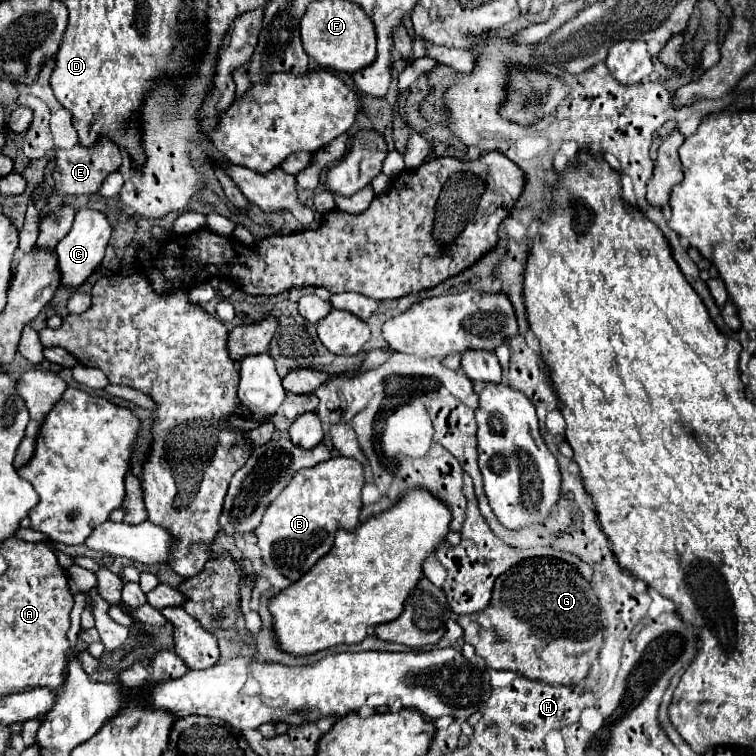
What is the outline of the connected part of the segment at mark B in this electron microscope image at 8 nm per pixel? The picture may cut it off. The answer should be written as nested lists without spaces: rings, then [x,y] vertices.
[[[332,457],[312,469],[302,469],[276,497],[256,527],[258,547],[268,567],[278,569],[290,581],[298,581],[310,567],[324,557],[338,529],[354,531],[362,509],[360,489],[364,485],[362,465],[348,457]]]

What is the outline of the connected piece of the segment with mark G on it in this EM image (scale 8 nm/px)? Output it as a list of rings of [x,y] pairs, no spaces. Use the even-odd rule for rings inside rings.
[[[546,557],[546,559],[526,559],[526,561],[520,561],[518,565],[514,565],[512,569],[508,569],[506,573],[502,573],[502,575],[496,579],[496,583],[494,583],[494,591],[492,591],[492,599],[490,599],[488,609],[484,609],[484,611],[480,611],[480,613],[468,613],[468,615],[464,615],[464,617],[458,617],[458,623],[460,623],[462,629],[464,629],[464,641],[470,643],[470,645],[476,649],[476,655],[480,655],[490,669],[514,671],[514,673],[520,673],[520,675],[524,675],[524,677],[528,677],[528,679],[538,679],[538,681],[550,683],[550,685],[576,685],[576,683],[580,683],[580,681],[588,675],[592,663],[598,659],[598,651],[600,651],[600,647],[602,647],[600,607],[598,607],[598,599],[596,599],[592,587],[588,585],[586,579],[582,579],[582,577],[580,577],[572,567],[568,567],[564,561],[552,561],[550,557]],[[518,605],[522,605],[522,609],[528,609],[528,607],[530,607],[530,609],[536,611],[536,613],[534,613],[536,617],[534,617],[534,623],[532,623],[532,625],[528,625],[528,621],[524,621],[524,613],[522,613],[522,609],[520,609]]]

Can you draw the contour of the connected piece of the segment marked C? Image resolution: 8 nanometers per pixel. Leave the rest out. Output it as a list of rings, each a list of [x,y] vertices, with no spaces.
[[[80,209],[74,217],[74,225],[70,233],[56,245],[58,255],[58,269],[60,269],[60,285],[62,287],[78,287],[88,281],[88,277],[98,269],[98,265],[104,259],[104,249],[108,245],[112,227],[104,213],[92,211],[92,209]]]

